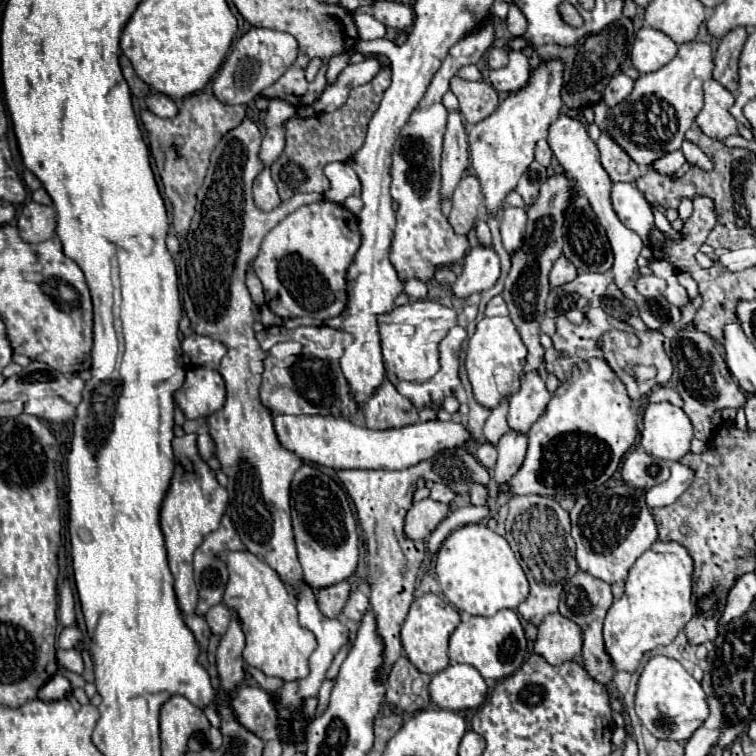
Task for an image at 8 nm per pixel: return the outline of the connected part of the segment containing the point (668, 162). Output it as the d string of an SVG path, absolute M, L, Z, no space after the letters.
M673 151L673 153L665 153L665 155L659 157L657 161L653 161L653 163L649 165L649 169L657 171L657 173L661 173L661 175L671 175L671 173L675 173L683 163L685 163L683 153L681 153L681 151Z

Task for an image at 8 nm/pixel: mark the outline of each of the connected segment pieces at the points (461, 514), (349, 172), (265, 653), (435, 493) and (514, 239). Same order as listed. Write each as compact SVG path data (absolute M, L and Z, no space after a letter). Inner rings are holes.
M461 507L461 509L451 511L451 515L449 515L449 517L431 533L429 543L427 543L427 551L429 551L431 555L435 555L435 553L439 551L441 541L443 541L451 531L455 531L457 525L479 523L483 517L489 517L489 515L491 515L489 507L465 507L465 509Z
M331 163L325 167L325 175L331 183L331 189L325 193L325 199L341 203L349 195L359 195L361 193L361 183L357 173L351 169L347 163Z
M225 551L217 557L227 565L229 571L223 605L227 605L227 609L235 613L241 623L247 641L243 649L243 659L247 665L285 681L307 677L307 657L315 649L315 635L299 625L295 597L287 591L285 583L267 563L249 551Z
M435 483L435 485L431 487L431 497L433 497L435 501L441 501L441 503L451 503L451 501L455 499L455 493L453 493L447 485Z
M503 207L503 213L499 213L501 219L501 237L503 237L503 247L507 249L509 255L513 255L525 239L525 221L527 213L525 209L515 209L515 207Z

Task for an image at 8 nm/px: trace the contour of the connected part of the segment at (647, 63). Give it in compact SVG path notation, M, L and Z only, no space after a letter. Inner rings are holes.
M643 27L637 31L631 61L639 73L653 73L677 55L675 41L659 29Z

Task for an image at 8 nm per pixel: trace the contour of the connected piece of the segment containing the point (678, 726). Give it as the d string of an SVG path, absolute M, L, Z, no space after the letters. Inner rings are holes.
M653 657L641 671L635 695L635 711L643 727L657 739L685 743L707 719L709 705L701 683L697 683L679 661L669 657Z

